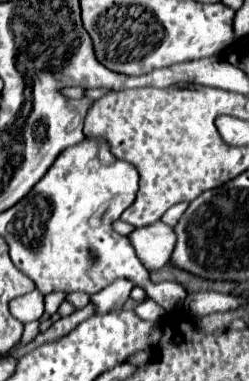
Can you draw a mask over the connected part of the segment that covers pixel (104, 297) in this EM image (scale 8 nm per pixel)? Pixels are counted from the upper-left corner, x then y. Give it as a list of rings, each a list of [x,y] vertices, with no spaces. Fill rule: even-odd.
[[[116,279],[106,289],[96,293],[92,297],[92,303],[96,303],[96,313],[110,313],[116,309],[122,309],[124,301],[130,297],[130,291],[136,287],[130,279]]]

